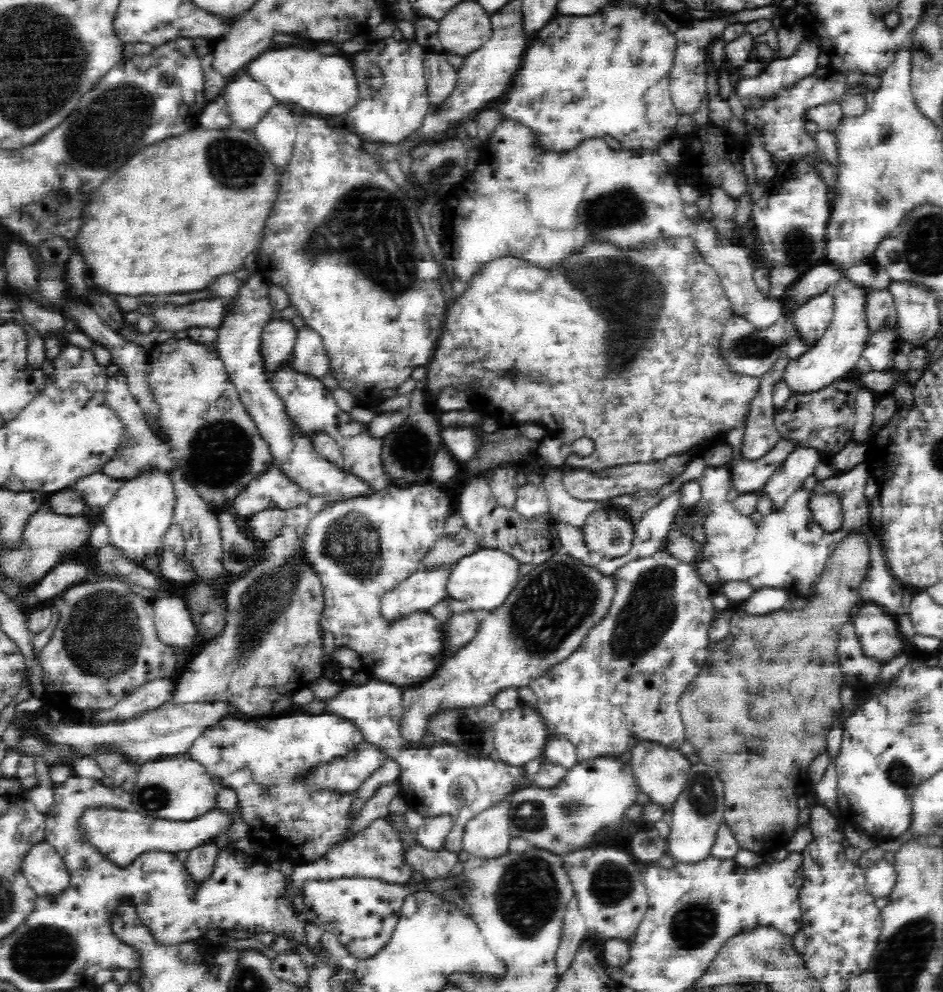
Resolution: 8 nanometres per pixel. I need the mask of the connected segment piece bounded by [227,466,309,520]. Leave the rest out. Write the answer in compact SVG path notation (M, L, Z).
M276 466L264 473L264 478L252 482L227 509L236 518L246 520L268 508L288 510L308 502L308 494L302 494L296 483L290 484Z

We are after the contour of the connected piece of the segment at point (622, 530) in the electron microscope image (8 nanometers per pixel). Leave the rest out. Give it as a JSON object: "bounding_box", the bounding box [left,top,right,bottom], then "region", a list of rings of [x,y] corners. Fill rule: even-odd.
{"bounding_box":[581,506,635,559],"region":[[[598,506],[581,528],[587,550],[596,558],[612,559],[630,551],[635,530],[621,508]]]}

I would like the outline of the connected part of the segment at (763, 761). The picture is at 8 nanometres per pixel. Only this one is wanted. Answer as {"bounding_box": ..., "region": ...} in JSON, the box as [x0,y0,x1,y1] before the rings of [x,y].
{"bounding_box":[679,528,872,855],"region":[[[871,528],[866,531],[850,531],[836,544],[836,548],[834,548],[825,565],[820,582],[815,586],[815,593],[808,598],[805,608],[793,611],[782,609],[776,614],[768,614],[768,616],[753,617],[744,615],[742,611],[732,614],[729,620],[730,633],[728,637],[724,638],[722,642],[709,644],[708,658],[704,668],[698,673],[695,681],[688,686],[684,696],[679,700],[679,711],[685,727],[685,740],[688,740],[693,746],[694,753],[699,757],[699,760],[705,762],[714,770],[718,770],[718,775],[723,780],[725,794],[724,821],[732,829],[740,849],[745,848],[756,853],[770,850],[774,851],[775,855],[781,855],[785,852],[789,840],[799,827],[797,800],[800,798],[800,794],[805,795],[807,793],[808,786],[810,786],[808,766],[814,758],[826,752],[826,736],[836,718],[840,718],[843,712],[843,705],[840,701],[840,687],[844,682],[844,676],[837,655],[838,632],[842,624],[848,623],[852,619],[848,615],[852,607],[858,606],[862,602],[861,584],[864,582],[870,567],[872,534]]]}

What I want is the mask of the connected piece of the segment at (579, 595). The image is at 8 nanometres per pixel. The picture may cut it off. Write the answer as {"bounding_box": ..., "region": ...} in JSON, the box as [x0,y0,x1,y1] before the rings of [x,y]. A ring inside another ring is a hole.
{"bounding_box":[399,551,616,748],"region":[[[559,551],[548,562],[534,568],[527,575],[521,577],[510,596],[502,603],[500,608],[490,612],[484,620],[479,622],[476,636],[464,646],[447,658],[441,668],[432,674],[426,682],[417,686],[405,687],[402,691],[402,716],[399,731],[412,747],[420,748],[420,740],[426,735],[426,718],[444,708],[474,708],[492,702],[494,694],[502,688],[520,688],[528,686],[532,678],[541,677],[550,666],[562,662],[571,655],[587,638],[588,634],[600,626],[607,617],[610,605],[615,597],[616,579],[612,574],[602,574],[597,562],[590,565]]]}

